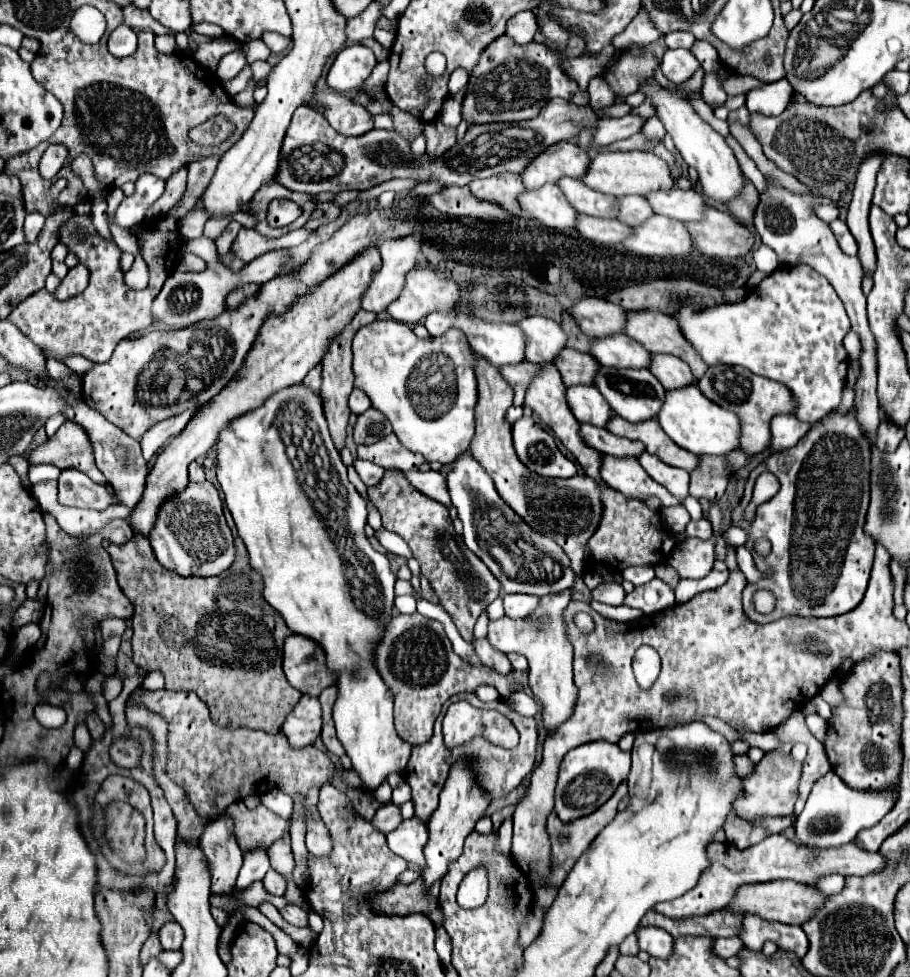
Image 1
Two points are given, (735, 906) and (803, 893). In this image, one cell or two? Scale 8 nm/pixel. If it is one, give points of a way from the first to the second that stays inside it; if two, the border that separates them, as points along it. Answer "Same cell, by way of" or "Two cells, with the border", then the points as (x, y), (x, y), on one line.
Same cell, by way of (769, 904)

